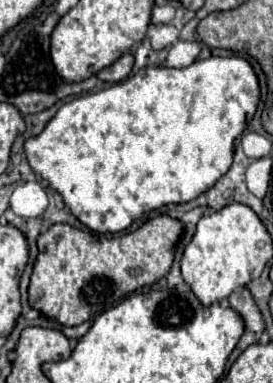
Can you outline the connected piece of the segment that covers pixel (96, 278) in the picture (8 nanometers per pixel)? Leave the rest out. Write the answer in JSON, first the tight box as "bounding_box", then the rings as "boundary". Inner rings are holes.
{"bounding_box":[29,215,183,327],"boundary":[[[159,215],[155,219],[149,219],[139,229],[119,235],[119,237],[99,237],[87,231],[75,229],[67,223],[55,223],[45,233],[41,233],[37,239],[39,257],[35,261],[33,275],[31,275],[29,305],[61,325],[67,325],[67,327],[81,325],[89,321],[93,315],[117,305],[125,295],[165,277],[173,265],[175,243],[179,241],[181,233],[183,233],[183,223],[169,215]]]}

